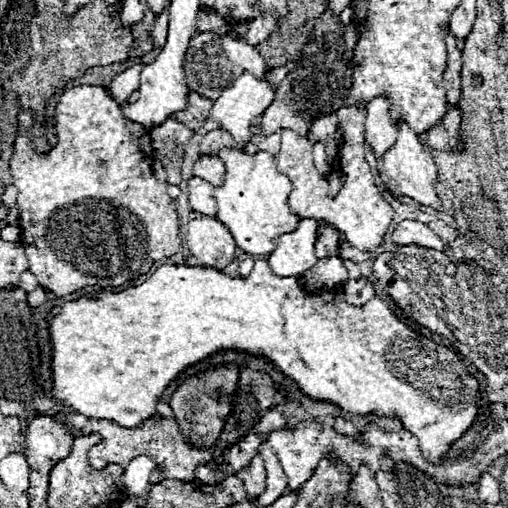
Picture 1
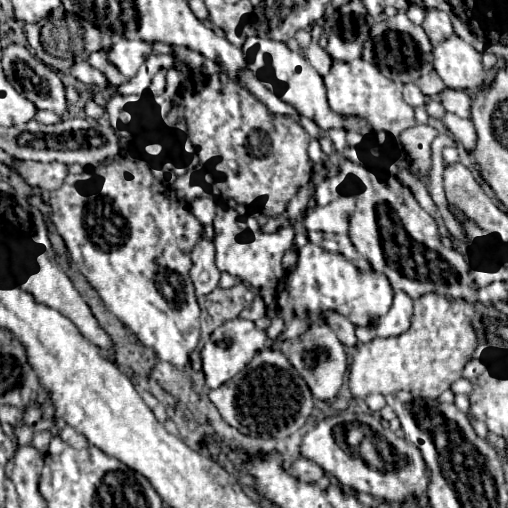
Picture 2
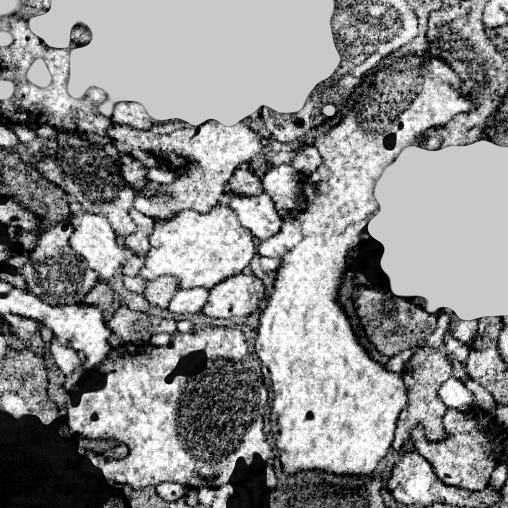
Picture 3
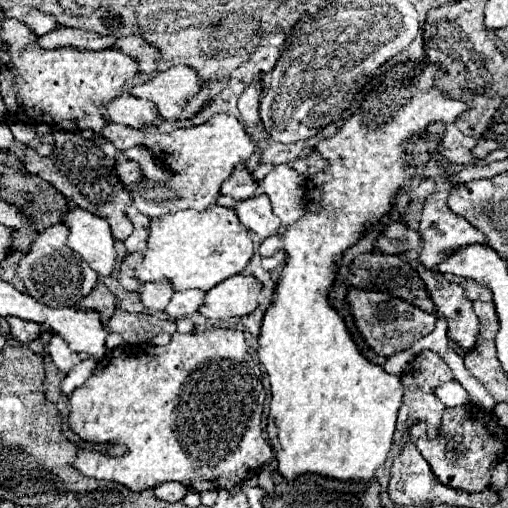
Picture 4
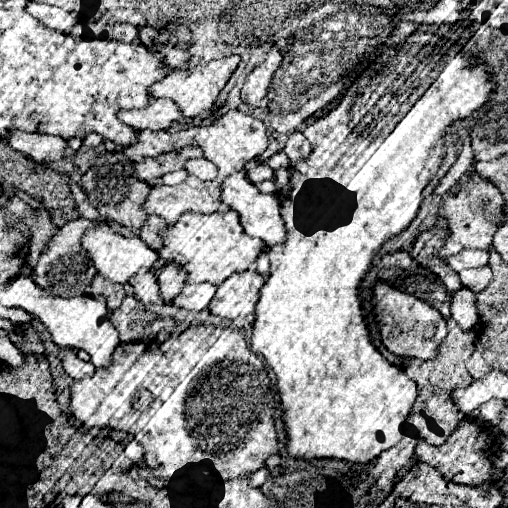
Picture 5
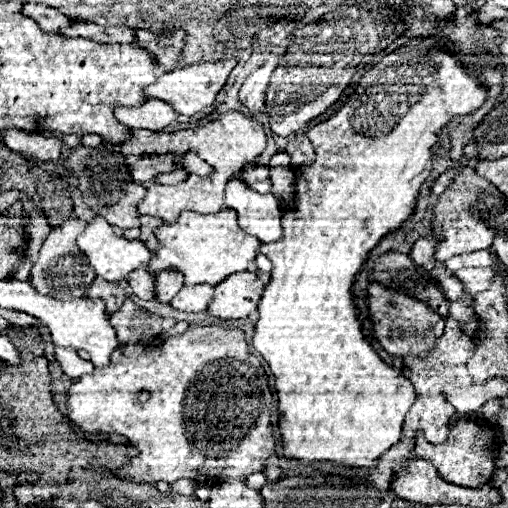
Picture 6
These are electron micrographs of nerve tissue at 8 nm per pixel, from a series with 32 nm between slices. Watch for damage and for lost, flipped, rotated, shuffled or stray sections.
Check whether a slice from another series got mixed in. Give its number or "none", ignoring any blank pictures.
2

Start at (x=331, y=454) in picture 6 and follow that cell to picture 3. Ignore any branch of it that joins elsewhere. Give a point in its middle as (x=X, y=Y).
(x=335, y=410)

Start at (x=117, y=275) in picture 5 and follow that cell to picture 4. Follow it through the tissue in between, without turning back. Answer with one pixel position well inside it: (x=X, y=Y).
(x=90, y=235)

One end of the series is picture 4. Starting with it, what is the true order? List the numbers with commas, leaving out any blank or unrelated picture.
4, 3, 1, 6, 5

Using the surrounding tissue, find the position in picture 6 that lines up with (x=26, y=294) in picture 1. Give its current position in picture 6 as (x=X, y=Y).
(x=267, y=485)

